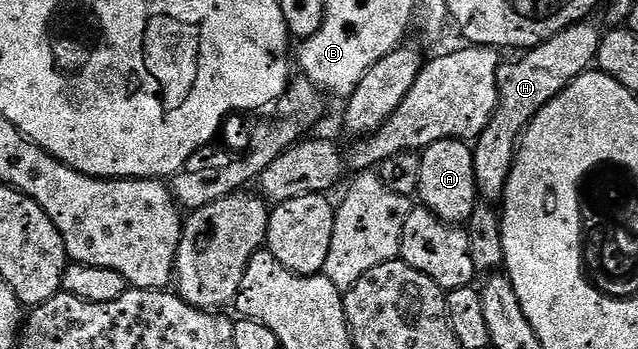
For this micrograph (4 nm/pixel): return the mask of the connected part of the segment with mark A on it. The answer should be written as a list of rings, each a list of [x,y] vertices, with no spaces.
[[[440,140],[424,148],[420,158],[423,166],[417,191],[420,203],[448,224],[464,225],[479,203],[472,147],[463,140]]]

